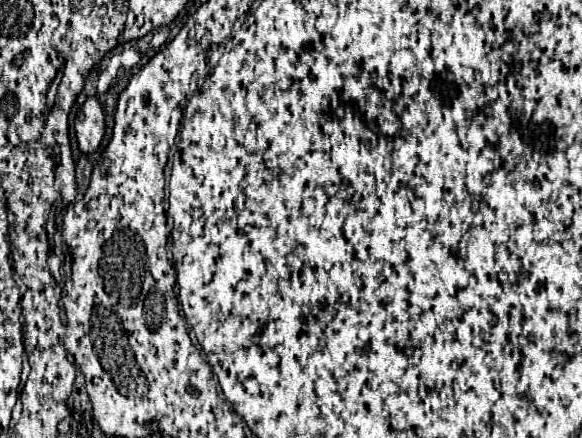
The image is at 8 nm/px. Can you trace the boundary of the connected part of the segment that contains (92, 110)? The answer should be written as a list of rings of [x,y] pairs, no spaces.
[[[88,97],[76,117],[76,137],[82,153],[94,153],[104,139],[104,115],[96,97]]]

